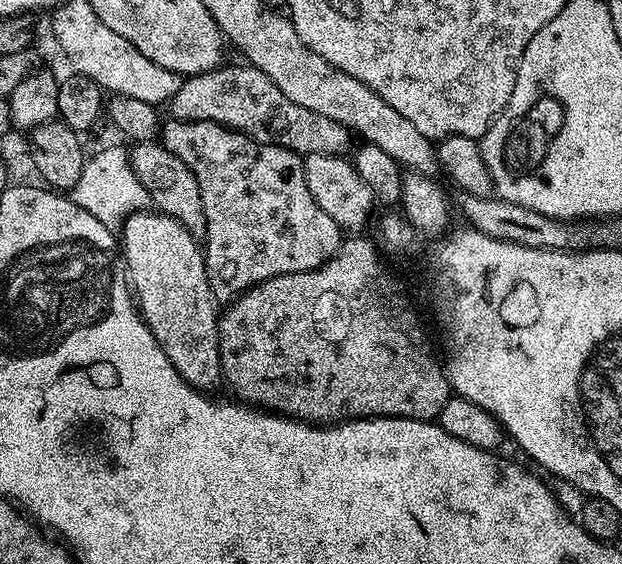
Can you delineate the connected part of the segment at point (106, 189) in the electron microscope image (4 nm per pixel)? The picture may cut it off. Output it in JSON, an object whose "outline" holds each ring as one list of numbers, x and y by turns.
{"outline":[[118,146,106,148,93,157,91,155,85,161,82,176,71,190,70,197,72,202,97,217,113,232,123,227,129,215,147,209,151,205,149,193,142,187,141,181,134,176,127,149,124,150]]}

